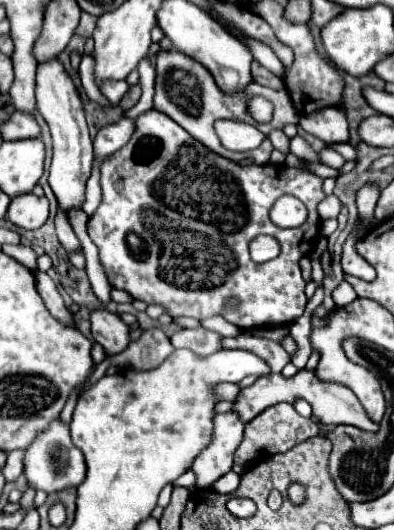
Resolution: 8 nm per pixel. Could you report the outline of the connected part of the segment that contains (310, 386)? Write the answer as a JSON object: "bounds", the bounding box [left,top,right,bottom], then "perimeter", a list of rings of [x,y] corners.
{"bounds":[234,369,378,431],"perimeter":[[[300,369],[294,377],[282,377],[282,375],[266,375],[266,377],[260,377],[254,385],[246,387],[240,391],[238,399],[236,399],[236,405],[234,405],[234,411],[240,413],[242,421],[248,423],[252,421],[256,415],[260,415],[264,409],[272,407],[272,405],[278,405],[278,403],[294,403],[298,399],[304,399],[310,403],[314,415],[320,419],[320,423],[324,425],[354,425],[358,429],[364,429],[364,431],[378,431],[378,425],[372,423],[366,415],[366,411],[362,409],[360,401],[356,399],[356,395],[338,385],[338,383],[324,383],[324,381],[318,381],[316,373],[314,371],[308,371],[308,369]]]}

